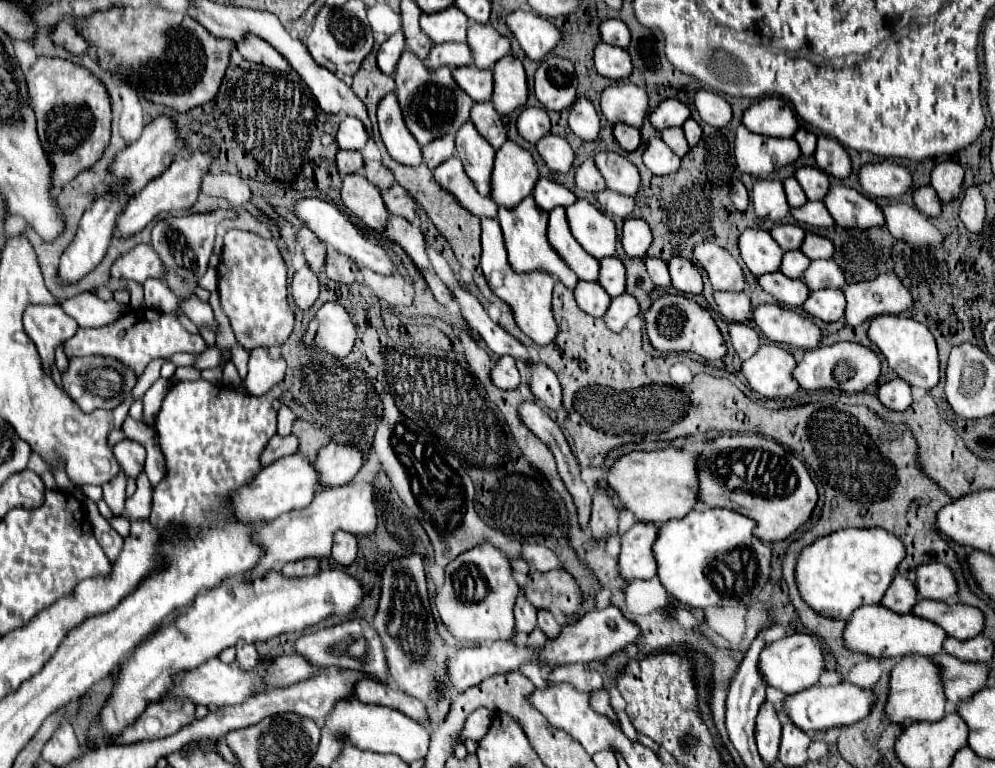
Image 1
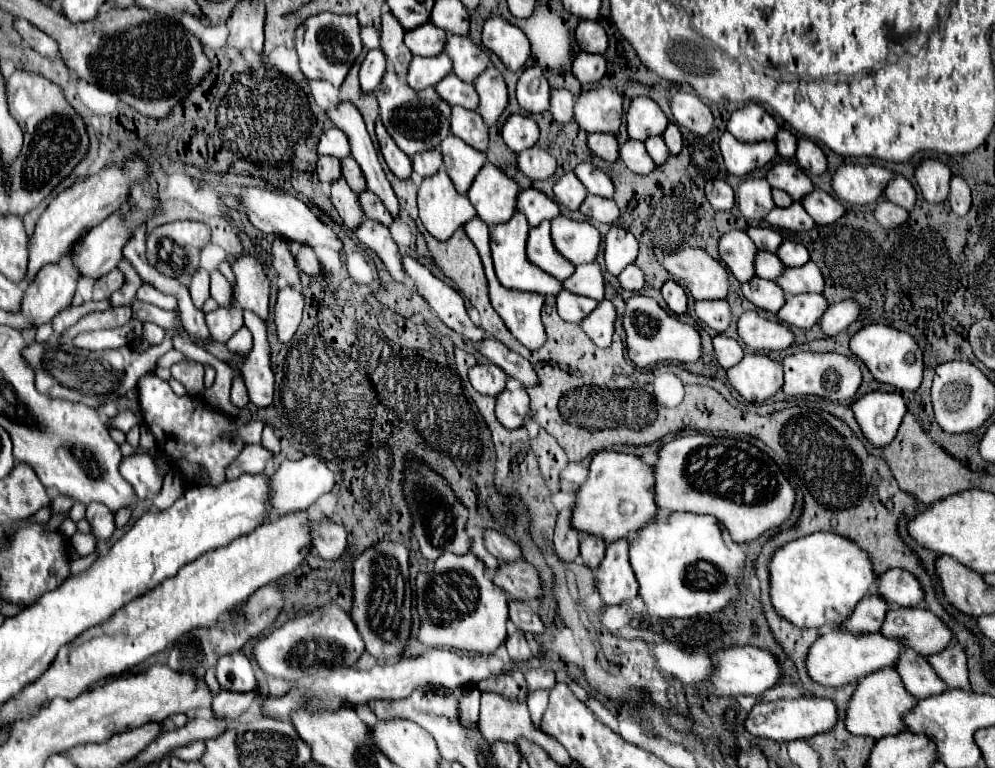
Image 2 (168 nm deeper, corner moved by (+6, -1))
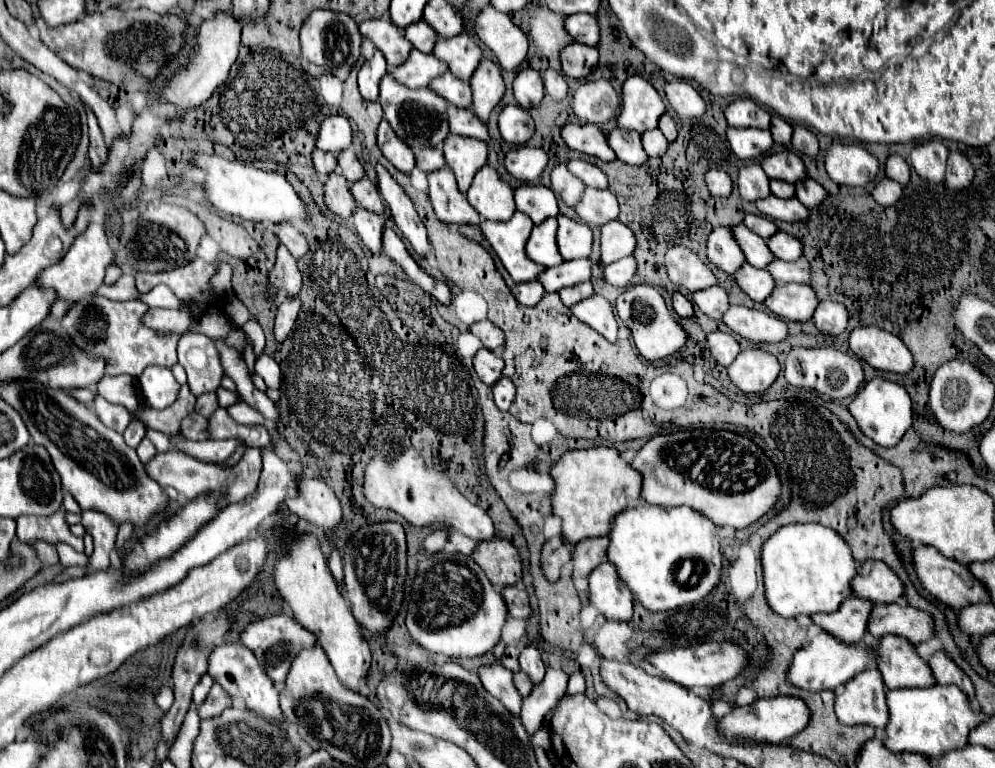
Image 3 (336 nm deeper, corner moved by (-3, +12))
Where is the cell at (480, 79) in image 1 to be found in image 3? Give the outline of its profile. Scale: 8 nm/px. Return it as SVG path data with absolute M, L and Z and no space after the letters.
M451 71L437 77L431 83L431 89L437 91L443 99L457 107L469 107L471 105L471 85L465 81L459 81L459 77L451 77Z

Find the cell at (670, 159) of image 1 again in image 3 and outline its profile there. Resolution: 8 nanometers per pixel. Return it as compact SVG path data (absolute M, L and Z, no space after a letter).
M613 129L607 135L607 143L617 153L617 159L627 161L629 165L643 165L649 157L643 153L641 133L631 133L629 129Z

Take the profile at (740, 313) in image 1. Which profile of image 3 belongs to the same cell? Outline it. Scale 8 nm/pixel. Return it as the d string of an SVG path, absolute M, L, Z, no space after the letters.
M715 285L709 289L701 289L693 293L693 303L699 305L703 313L707 313L711 319L721 319L723 313L729 309L729 299L723 287Z

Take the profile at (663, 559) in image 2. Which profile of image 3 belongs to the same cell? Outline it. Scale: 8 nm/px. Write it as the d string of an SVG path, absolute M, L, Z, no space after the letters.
M641 503L641 505L635 505L635 507L629 507L625 509L623 513L619 513L613 521L613 529L609 533L609 549L607 549L607 557L609 561L617 567L617 573L619 577L629 585L629 589L639 597L639 601L643 603L645 609L649 611L669 611L669 609L675 609L675 607L683 607L683 605L693 605L701 599L705 599L721 581L721 567L723 567L723 553L721 553L721 537L719 537L719 529L715 527L713 521L707 521L707 517L703 517L701 513L695 513L691 507L657 507L657 505L647 505L647 503Z

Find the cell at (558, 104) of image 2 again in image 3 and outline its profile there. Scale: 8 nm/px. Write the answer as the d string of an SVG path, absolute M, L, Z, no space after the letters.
M547 69L547 71L543 71L543 81L545 81L547 95L551 95L557 101L561 101L561 99L567 97L569 85L567 85L567 81L565 81L565 77L561 73L557 73L553 69Z

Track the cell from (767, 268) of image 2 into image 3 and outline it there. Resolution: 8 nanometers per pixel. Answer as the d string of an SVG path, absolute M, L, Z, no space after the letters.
M743 223L733 227L733 235L739 241L739 247L743 249L749 265L753 265L757 269L763 269L775 259L775 255L767 249L767 241L759 235L751 233L751 229L747 229Z

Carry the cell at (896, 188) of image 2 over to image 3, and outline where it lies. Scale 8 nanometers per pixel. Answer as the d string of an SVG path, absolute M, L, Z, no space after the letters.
M891 155L885 163L885 173L889 179L901 183L901 185L907 185L909 177L911 177L911 169L907 165L907 161L901 157L901 155Z

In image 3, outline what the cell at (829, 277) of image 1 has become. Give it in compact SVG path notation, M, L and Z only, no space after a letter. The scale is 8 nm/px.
M805 257L797 261L773 259L771 265L767 265L767 271L773 275L777 283L809 283L811 281L811 263Z

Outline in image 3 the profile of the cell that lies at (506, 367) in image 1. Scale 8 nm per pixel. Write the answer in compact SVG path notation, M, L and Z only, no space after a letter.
M479 349L477 355L475 355L475 371L479 375L479 379L487 385L495 385L495 381L499 381L501 377L501 371L503 371L503 359L499 353L491 351L491 349Z

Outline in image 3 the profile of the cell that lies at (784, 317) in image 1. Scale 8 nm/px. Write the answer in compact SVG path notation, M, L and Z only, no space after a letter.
M731 307L723 315L723 321L751 343L779 343L787 337L787 323L781 317L757 309Z

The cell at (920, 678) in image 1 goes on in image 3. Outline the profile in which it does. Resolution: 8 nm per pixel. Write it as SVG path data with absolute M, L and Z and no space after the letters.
M865 669L855 675L847 685L845 691L835 699L835 713L843 725L871 725L875 729L887 727L887 699L885 699L885 685L883 677L879 677L879 669Z

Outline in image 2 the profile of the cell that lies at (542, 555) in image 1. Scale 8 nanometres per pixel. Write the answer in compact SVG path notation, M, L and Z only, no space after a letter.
M484 530L482 538L484 538L486 550L492 556L496 556L500 562L514 562L514 560L522 558L520 548L510 538L506 538L504 534L500 534L496 530Z

